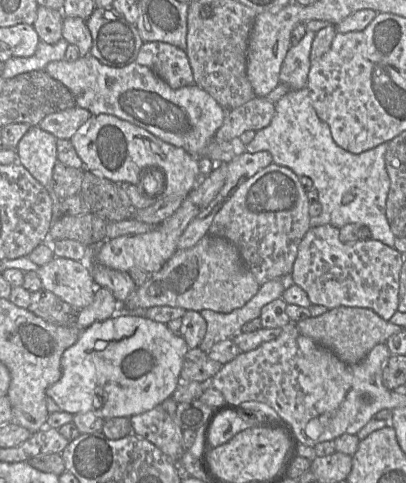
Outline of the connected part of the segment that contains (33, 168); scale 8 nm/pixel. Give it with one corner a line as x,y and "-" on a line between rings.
39,126
30,127
16,149
17,162
47,190
52,199
52,224
61,215
61,201
53,189
53,168
57,160
57,138

